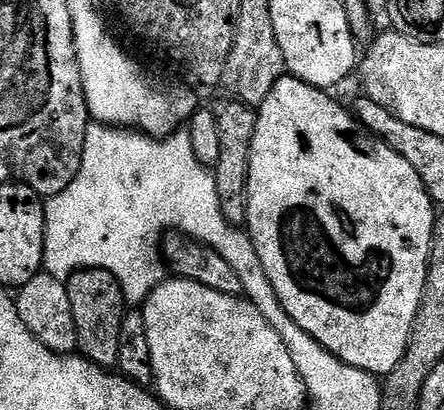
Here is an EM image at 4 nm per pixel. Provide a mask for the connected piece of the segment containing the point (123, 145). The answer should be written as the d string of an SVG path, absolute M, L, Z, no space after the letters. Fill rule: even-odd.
M96 122L90 123L79 174L71 182L71 186L67 186L67 190L52 197L44 205L44 271L62 282L68 281L77 272L86 270L115 274L118 281L129 280L140 268L142 271L143 262L148 261L149 236L153 233L153 228L161 228L161 224L181 224L180 235L185 238L190 236L191 239L213 248L209 250L221 256L238 276L244 299L250 300L259 310L259 314L263 314L263 318L271 322L271 326L285 339L286 344L296 345L297 336L302 335L301 327L290 318L287 310L283 310L275 294L275 286L271 286L259 262L259 254L253 249L253 239L248 231L230 224L225 217L219 202L216 175L210 169L204 168L199 158L195 158L195 150L188 135L172 136L154 138L137 130L122 130Z

